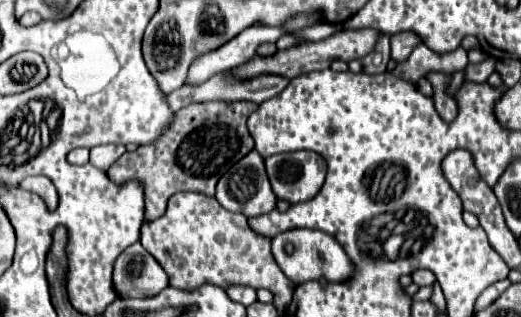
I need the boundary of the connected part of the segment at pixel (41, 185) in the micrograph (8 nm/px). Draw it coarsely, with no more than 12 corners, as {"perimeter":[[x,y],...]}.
{"perimeter":[[45,176],[25,178],[19,186],[44,200],[49,211],[57,208],[58,193]]}

